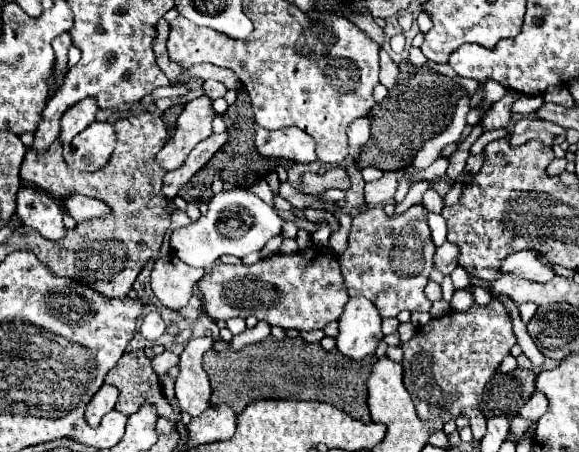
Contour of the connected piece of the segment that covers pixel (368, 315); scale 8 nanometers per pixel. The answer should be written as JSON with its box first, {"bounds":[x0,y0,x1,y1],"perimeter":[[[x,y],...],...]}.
{"bounds":[336,297,384,359],"perimeter":[[[350,297],[350,301],[344,305],[342,317],[338,317],[338,337],[336,337],[336,349],[350,357],[350,359],[364,359],[366,355],[372,355],[376,351],[378,341],[384,337],[380,329],[382,317],[378,317],[378,309],[366,299],[366,297]]]}

